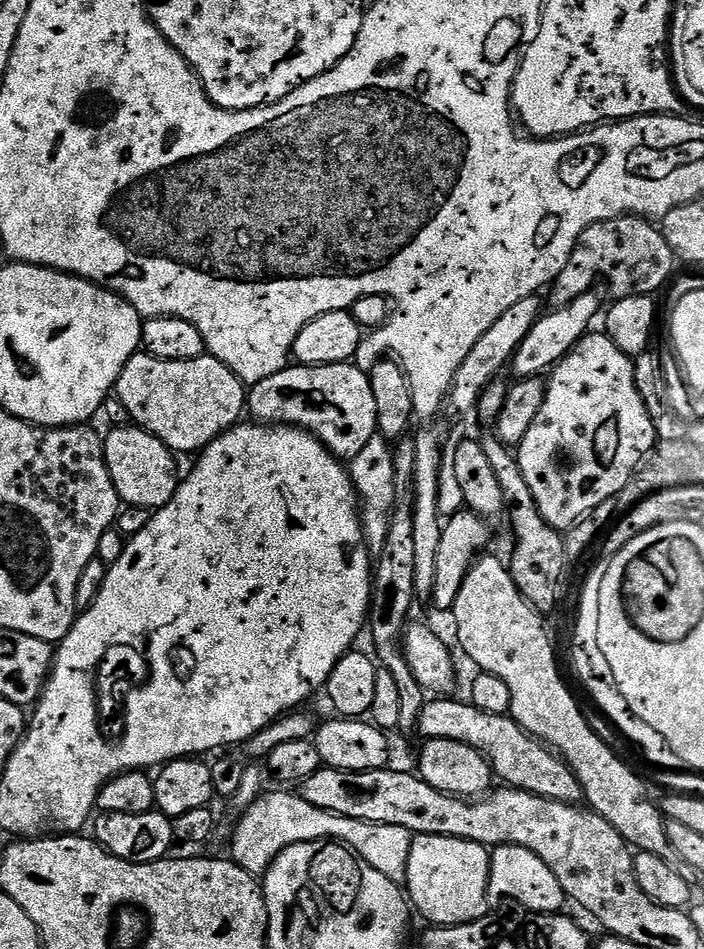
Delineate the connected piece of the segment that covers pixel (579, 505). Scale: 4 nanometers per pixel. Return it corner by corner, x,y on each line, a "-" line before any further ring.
597,330
595,332
583,336
565,354
559,364
551,369
546,380
548,389
544,395
542,410
538,410
538,418
534,418
534,426
530,426
530,430
526,430
526,438
522,438
522,442
518,445
518,459
522,470
522,478
526,478
526,486
530,486
530,494
534,494
534,502
538,502
538,510
542,514
542,518
546,518
549,526
557,530
571,530
577,527
585,518
591,517
592,511
598,506
602,506
602,502
611,500
612,497
618,495
622,486
626,486
626,482
630,482
630,478
636,473
636,468
644,461
644,457
649,456
658,443
654,422
650,422
650,414
646,414
646,406
642,406
638,386
634,386
633,357
627,356
622,350
618,350
618,346
614,346
612,339
603,331

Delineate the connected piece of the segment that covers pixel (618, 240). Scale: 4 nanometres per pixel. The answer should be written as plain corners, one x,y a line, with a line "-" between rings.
615,216
590,226
580,235
580,243
570,254
562,274
552,281
553,309
564,308
574,298
593,287
599,276
608,276
608,292
613,301
630,295
652,296
672,276
674,257
663,231
651,219
642,216

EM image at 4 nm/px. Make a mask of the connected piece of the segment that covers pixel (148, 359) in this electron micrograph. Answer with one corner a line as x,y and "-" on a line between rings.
137,354
126,362
118,378
114,395
126,406
129,421
152,436
157,436
176,454
196,454
224,432
241,423
246,412
246,386
218,358
202,355
189,360
163,360
157,356

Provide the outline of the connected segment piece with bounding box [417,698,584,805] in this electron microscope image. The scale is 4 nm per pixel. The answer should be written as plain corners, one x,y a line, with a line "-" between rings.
432,698
425,703
417,720
419,735
424,735
425,741
462,742
462,746
478,750
492,767
493,777
509,788
526,790
554,802
579,805
584,800
582,786
568,763
547,744
531,736
511,715
486,714
486,710
478,710
467,699
452,699
456,698

